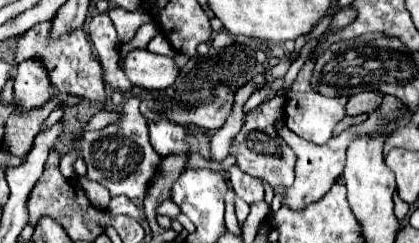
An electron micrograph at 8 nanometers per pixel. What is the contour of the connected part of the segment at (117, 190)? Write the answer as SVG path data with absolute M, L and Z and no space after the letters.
M130 97L126 101L126 117L120 123L112 123L100 131L82 131L72 141L72 151L84 159L88 171L86 177L104 185L112 197L126 195L136 207L142 207L146 197L148 181L154 177L156 167L160 165L162 157L154 151L148 139L148 125L146 119L140 115L140 99Z

